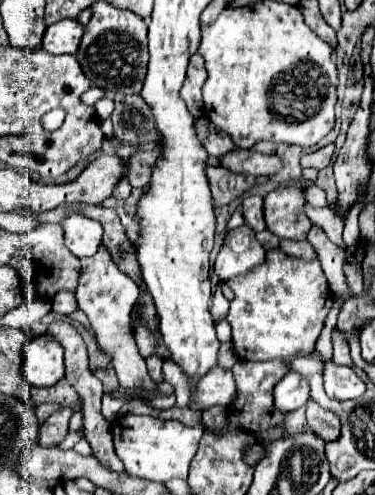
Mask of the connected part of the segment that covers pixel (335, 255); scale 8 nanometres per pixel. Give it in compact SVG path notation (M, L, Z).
M312 224L310 228L310 234L306 238L316 256L318 256L318 262L328 278L328 284L330 284L330 290L336 294L336 292L348 292L348 286L346 286L346 278L344 278L344 272L342 272L342 264L346 260L346 250L344 248L338 248L336 244L332 244L328 240L328 236L324 234L324 230L316 224Z

